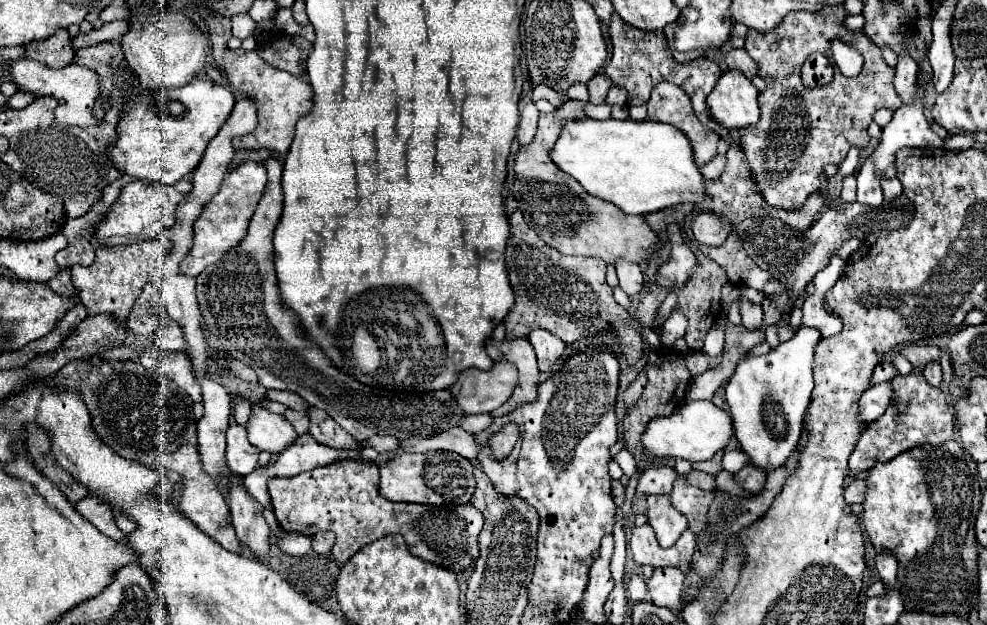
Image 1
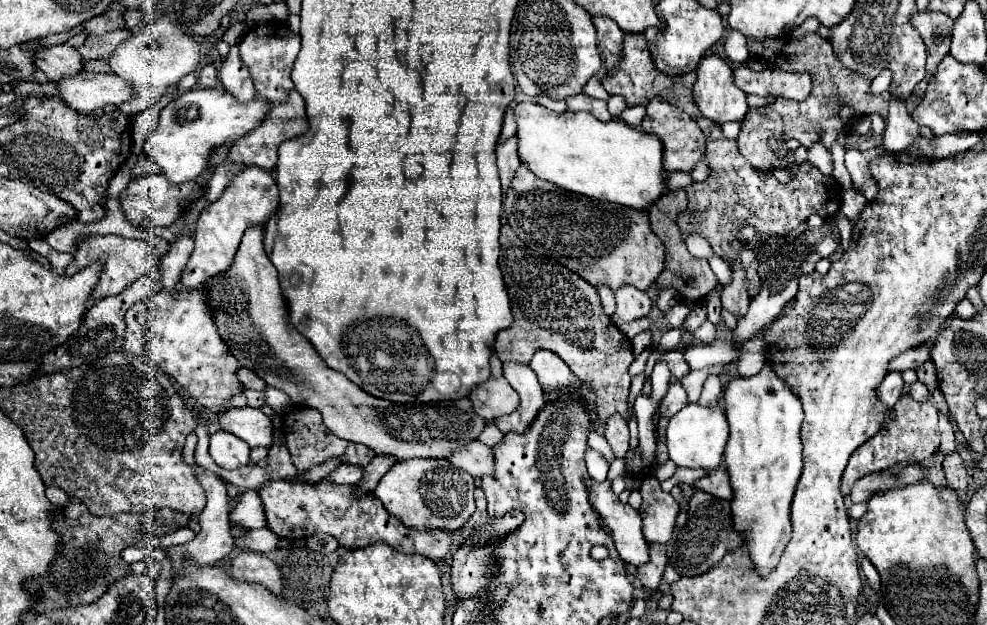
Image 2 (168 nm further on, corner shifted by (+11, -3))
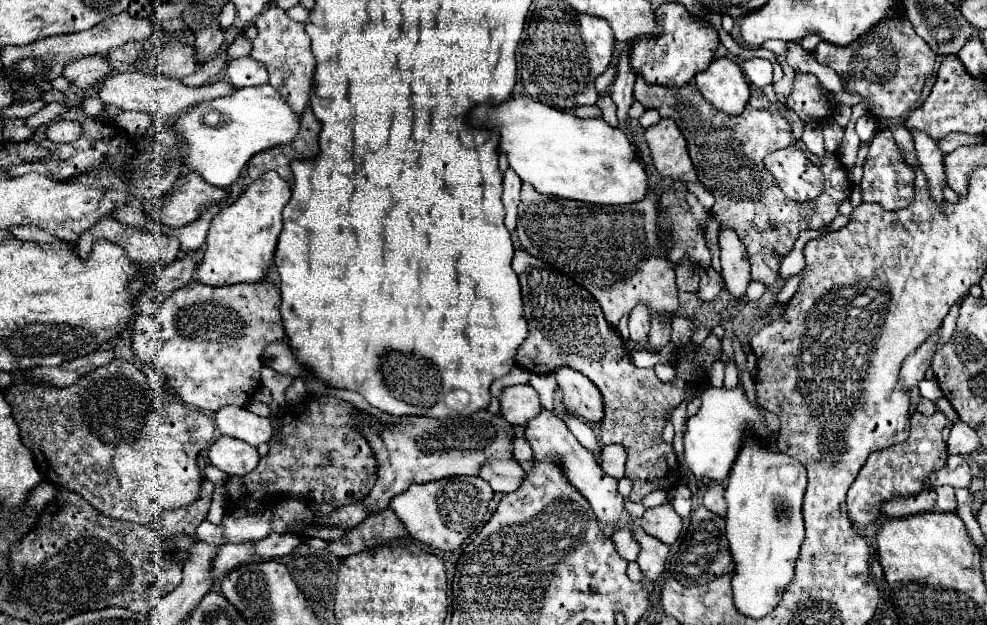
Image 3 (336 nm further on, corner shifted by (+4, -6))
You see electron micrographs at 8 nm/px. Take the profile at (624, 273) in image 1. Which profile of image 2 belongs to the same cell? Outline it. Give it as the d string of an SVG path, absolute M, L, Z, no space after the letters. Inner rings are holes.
M622 286L620 290L616 290L616 302L618 302L618 308L616 308L614 320L618 326L638 318L646 318L652 308L650 296L636 290L634 286Z

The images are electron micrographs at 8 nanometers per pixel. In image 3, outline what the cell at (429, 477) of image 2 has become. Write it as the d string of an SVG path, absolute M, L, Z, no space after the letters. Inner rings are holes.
M447 477L429 483L413 483L407 491L391 499L389 509L403 521L407 533L435 549L453 551L473 535L477 523L487 517L487 503L493 489L481 477Z

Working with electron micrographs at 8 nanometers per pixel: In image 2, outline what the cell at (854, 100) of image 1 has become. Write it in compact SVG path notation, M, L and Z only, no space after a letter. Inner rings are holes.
M808 34L794 42L782 42L780 38L764 38L764 40L748 40L748 48L752 56L764 58L768 64L778 66L782 70L792 72L810 72L812 76L812 96L802 102L776 98L774 104L768 104L768 114L762 114L760 110L750 110L744 118L742 132L738 136L738 150L740 154L756 168L756 170L770 170L772 160L776 158L776 152L768 148L768 138L774 134L778 144L782 144L782 134L786 140L796 140L798 144L810 148L814 142L822 142L826 148L830 148L832 142L836 142L838 134L844 134L850 130L850 124L856 116L868 116L868 114L880 114L886 118L888 114L888 102L890 94L868 94L870 80L866 82L864 76L850 72L842 66L838 56L832 52L832 44L818 34Z

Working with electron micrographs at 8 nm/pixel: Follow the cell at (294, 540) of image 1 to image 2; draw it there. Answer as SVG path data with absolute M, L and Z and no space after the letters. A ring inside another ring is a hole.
M260 528L260 530L250 530L248 534L236 538L234 546L238 550L250 550L250 552L268 554L268 552L276 550L276 542L278 542L278 536L272 530Z

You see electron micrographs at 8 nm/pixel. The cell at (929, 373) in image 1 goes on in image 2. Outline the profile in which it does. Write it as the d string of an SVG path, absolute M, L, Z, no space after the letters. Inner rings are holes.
M914 382L912 386L910 386L910 396L914 398L914 400L918 400L918 402L926 402L928 398L930 398L930 394L928 394L928 388L922 384L922 382Z

